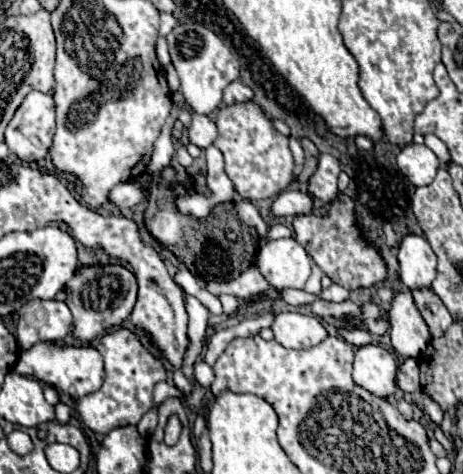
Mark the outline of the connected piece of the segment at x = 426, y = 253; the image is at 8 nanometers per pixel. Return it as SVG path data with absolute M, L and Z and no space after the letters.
M409 235L401 241L399 265L399 277L405 289L431 289L431 283L437 275L437 257L425 237Z

